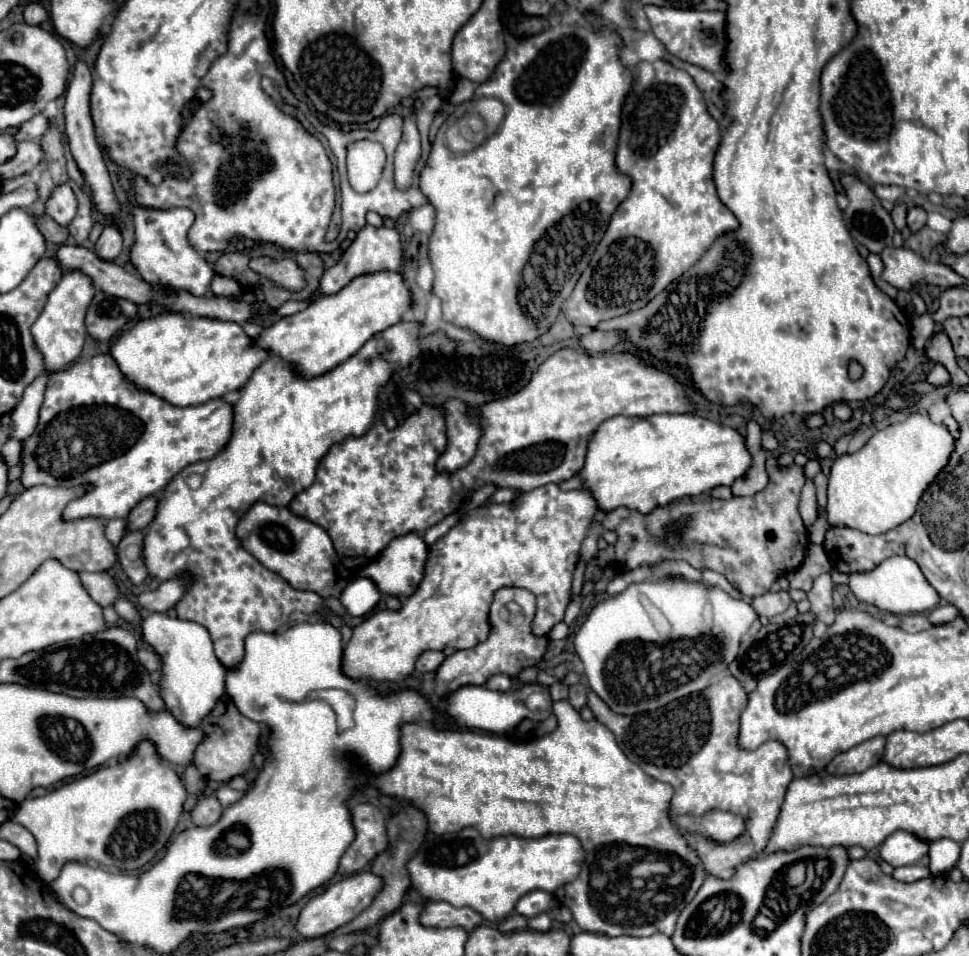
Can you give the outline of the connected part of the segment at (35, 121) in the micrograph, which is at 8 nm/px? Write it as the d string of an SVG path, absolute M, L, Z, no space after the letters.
M43 113L35 115L33 119L29 119L27 123L23 123L17 133L15 133L15 141L31 141L31 139L41 139L47 131L49 131L49 117L45 117Z

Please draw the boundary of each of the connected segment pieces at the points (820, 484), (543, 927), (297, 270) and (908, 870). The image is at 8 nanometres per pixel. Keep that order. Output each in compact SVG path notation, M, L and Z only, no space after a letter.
M819 471L813 479L815 489L817 489L817 501L819 501L819 509L825 509L827 505L827 475L823 471Z
M541 913L539 917L531 917L531 919L527 921L527 925L529 925L529 929L535 929L535 931L549 931L551 919L549 919L547 913Z
M261 257L261 259L253 259L251 261L251 269L269 277L275 285L289 289L289 291L299 291L305 287L305 279L303 279L303 269L291 261L291 259L281 259L281 261L273 261L269 257Z
M907 865L907 867L897 867L893 869L891 877L897 879L897 881L903 881L903 883L913 883L913 881L919 881L919 879L925 879L929 877L931 871L923 865Z

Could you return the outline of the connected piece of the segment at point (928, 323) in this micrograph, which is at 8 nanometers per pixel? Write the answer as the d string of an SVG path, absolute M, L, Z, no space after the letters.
M933 299L933 305L927 309L927 315L921 315L919 319L913 321L913 331L911 331L911 339L913 339L913 347L915 349L923 349L925 343L933 337L935 333L935 321L933 321L933 313L939 307L939 299Z

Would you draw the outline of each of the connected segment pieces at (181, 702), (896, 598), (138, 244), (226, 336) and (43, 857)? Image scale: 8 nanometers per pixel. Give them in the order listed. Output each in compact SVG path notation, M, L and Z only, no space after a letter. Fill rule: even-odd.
M151 613L143 619L143 639L155 649L155 653L161 657L163 669L161 669L161 681L159 681L159 695L167 707L167 711L185 727L199 727L201 721L213 711L217 701L225 695L225 675L227 669L219 665L219 659L213 653L211 637L203 625L195 625L193 621L183 619L171 619L167 613Z
M905 555L889 557L887 561L877 565L871 573L849 575L849 587L859 601L871 603L871 605L891 611L891 613L927 613L927 611L935 609L941 601L939 593L931 587L931 583L921 573L919 565Z
M131 204L131 213L135 219L135 245L131 249L131 263L139 275L151 285L169 285L173 289L187 289L189 293L205 295L215 271L187 241L187 231L195 221L193 211L187 207L143 209Z
M161 313L121 333L111 347L111 355L125 377L139 389L151 391L173 405L187 407L241 389L269 357L269 351L257 347L237 323Z
M143 739L123 763L101 767L43 797L25 799L11 821L27 827L37 839L37 873L49 883L67 861L97 861L121 871L143 867L167 845L185 799L187 791L177 771L161 759L153 741ZM151 817L155 817L155 825Z

